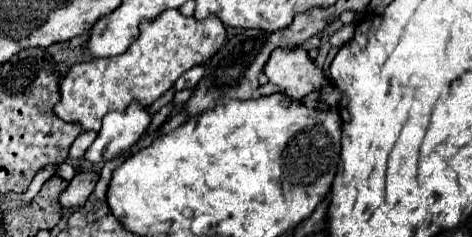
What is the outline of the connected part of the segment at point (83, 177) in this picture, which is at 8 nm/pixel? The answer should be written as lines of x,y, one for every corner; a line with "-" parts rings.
80,170
72,182
68,184
66,192
60,196
60,204
64,208
70,208
70,206
84,206
88,196
92,194
94,186
98,182
98,172
94,170

